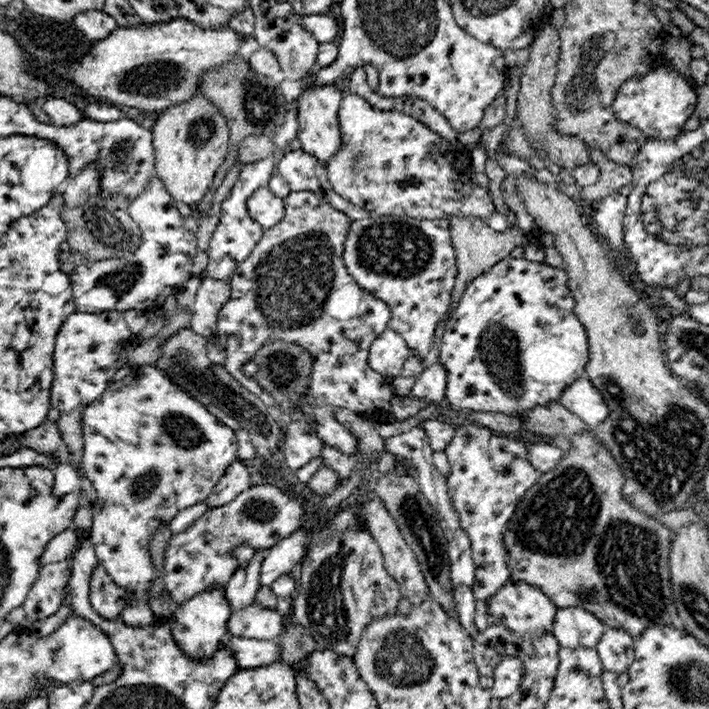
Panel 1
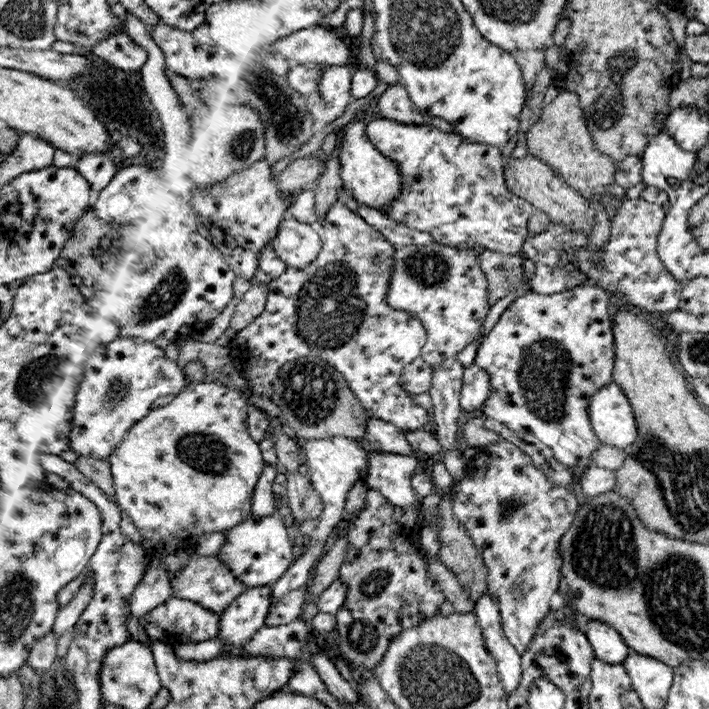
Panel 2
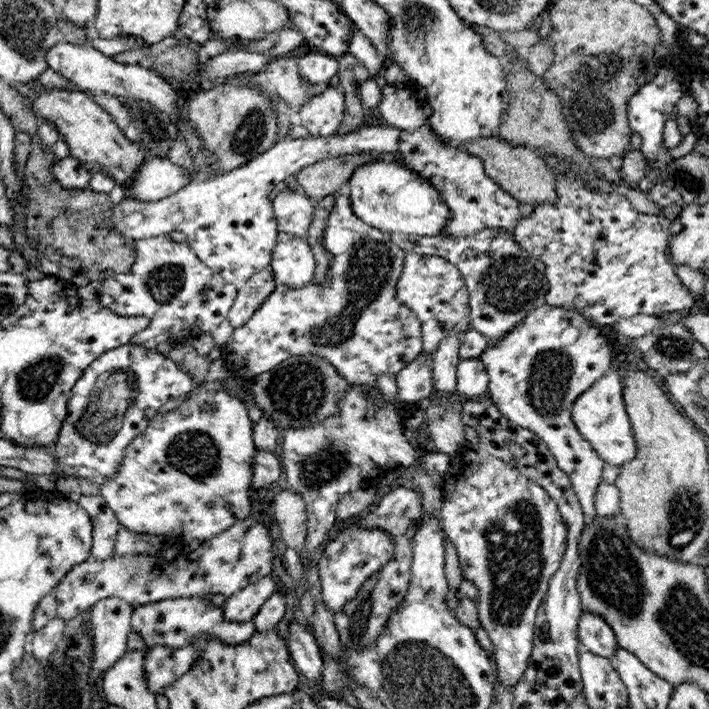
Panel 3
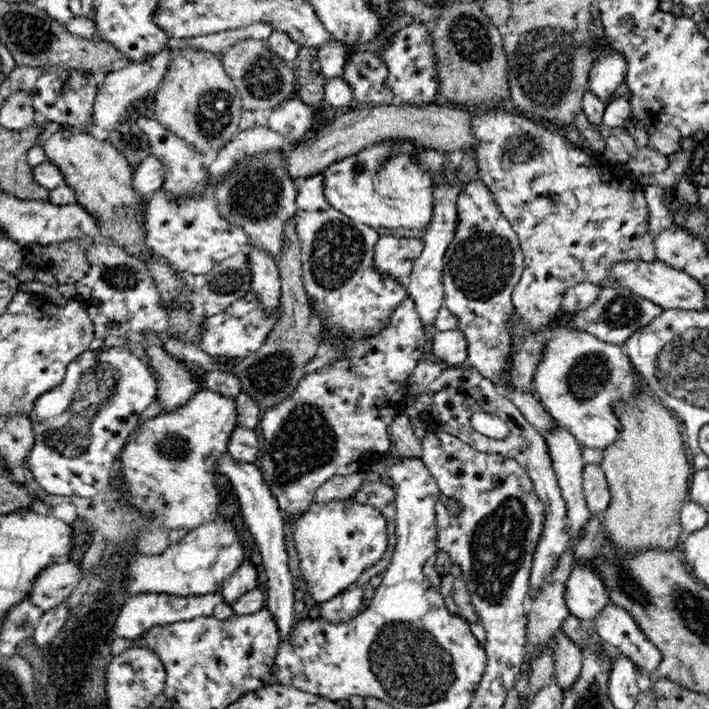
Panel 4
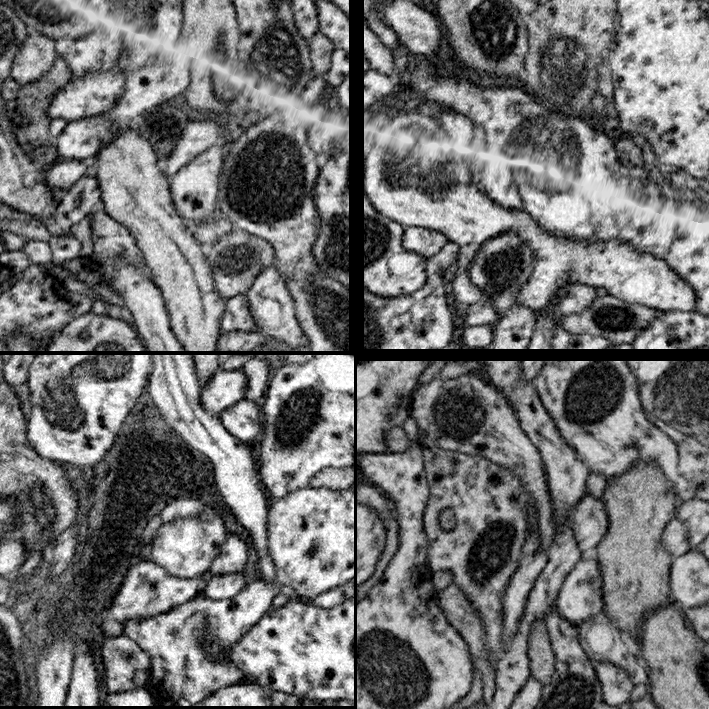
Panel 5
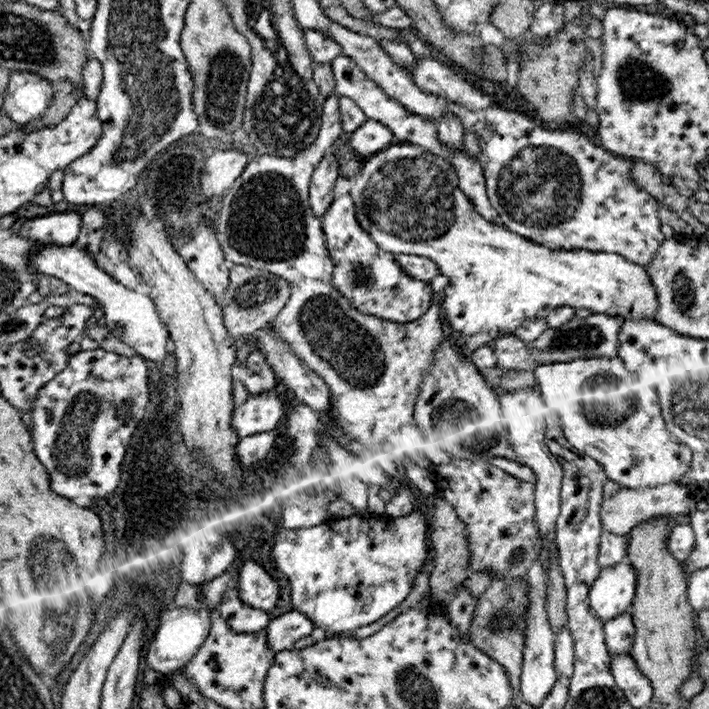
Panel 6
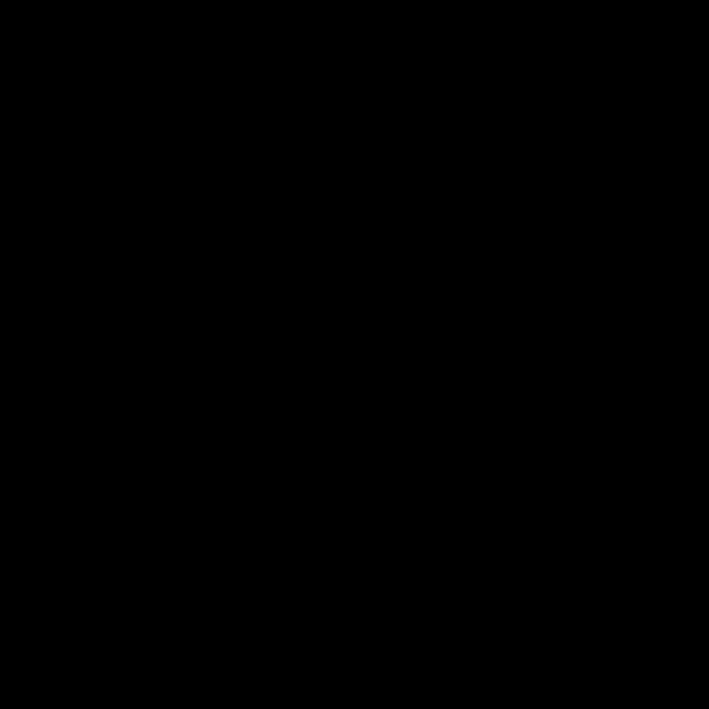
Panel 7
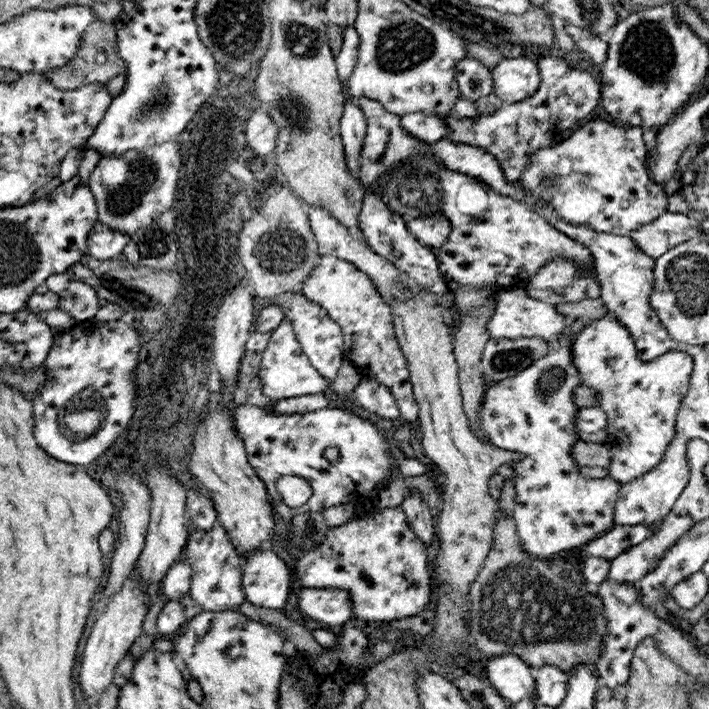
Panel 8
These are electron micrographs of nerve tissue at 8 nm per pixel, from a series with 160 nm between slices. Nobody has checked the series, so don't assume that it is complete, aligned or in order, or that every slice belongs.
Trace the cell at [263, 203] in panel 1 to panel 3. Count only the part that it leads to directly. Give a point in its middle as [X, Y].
[292, 259]

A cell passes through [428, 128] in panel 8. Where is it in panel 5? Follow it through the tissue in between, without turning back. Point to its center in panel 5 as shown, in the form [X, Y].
[370, 89]

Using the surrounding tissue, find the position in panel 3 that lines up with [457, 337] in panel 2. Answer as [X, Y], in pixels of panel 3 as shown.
[454, 343]

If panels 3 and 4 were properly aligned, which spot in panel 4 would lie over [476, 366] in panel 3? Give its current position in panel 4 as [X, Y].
[452, 347]

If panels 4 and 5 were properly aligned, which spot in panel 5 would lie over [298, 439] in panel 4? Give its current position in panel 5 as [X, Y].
[297, 429]

